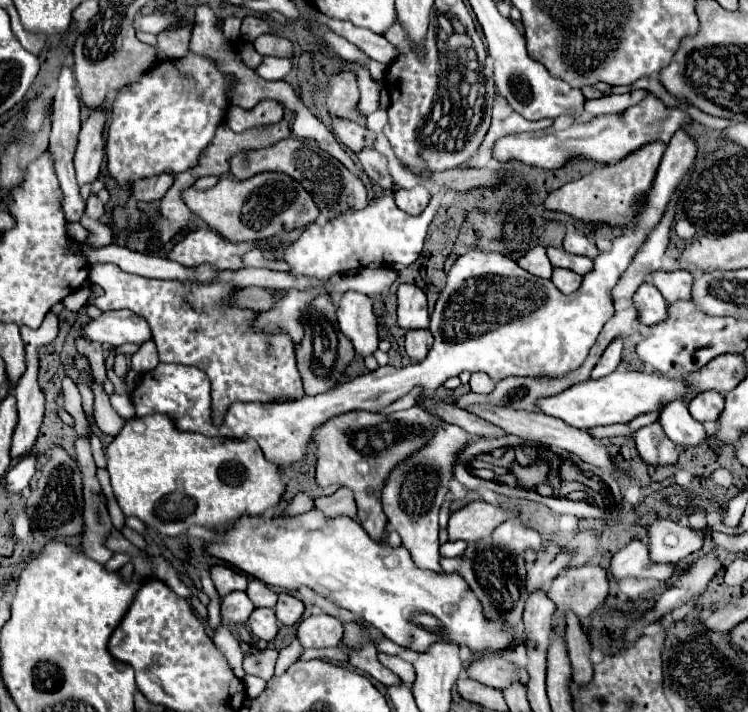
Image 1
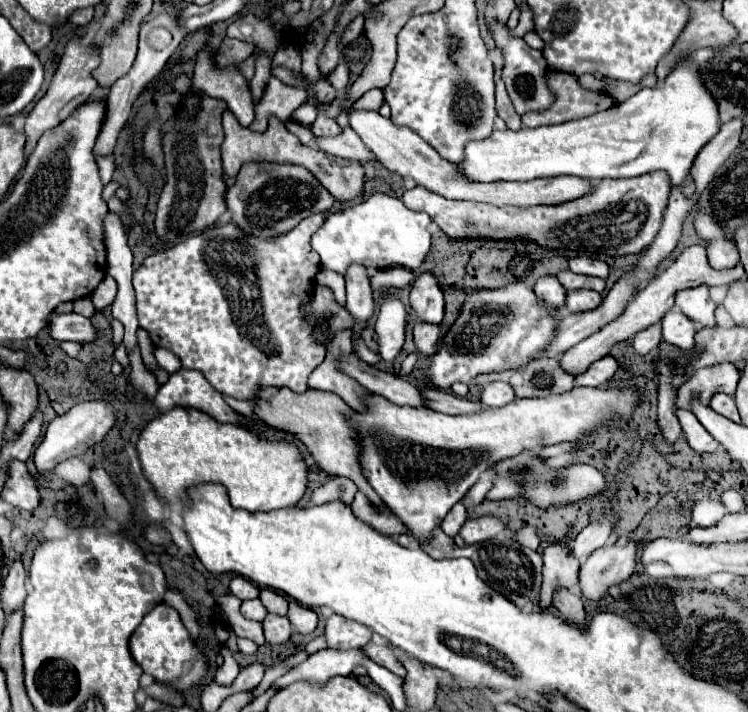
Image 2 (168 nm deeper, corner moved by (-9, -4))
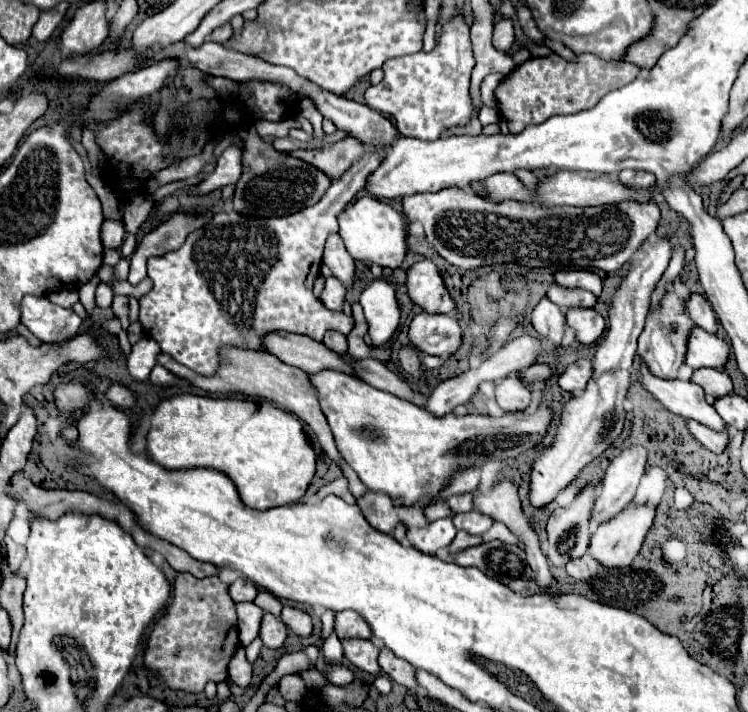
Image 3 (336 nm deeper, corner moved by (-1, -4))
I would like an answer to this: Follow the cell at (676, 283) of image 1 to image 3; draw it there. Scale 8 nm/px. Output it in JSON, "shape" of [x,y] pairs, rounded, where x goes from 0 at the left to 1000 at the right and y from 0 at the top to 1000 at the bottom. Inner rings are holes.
{"shape":[[[925,413],[920,419],[920,438],[922,438],[922,447],[936,458],[941,461],[944,466],[957,466],[960,463],[960,452],[957,452],[957,438],[952,433],[952,427],[939,416],[939,413]]]}

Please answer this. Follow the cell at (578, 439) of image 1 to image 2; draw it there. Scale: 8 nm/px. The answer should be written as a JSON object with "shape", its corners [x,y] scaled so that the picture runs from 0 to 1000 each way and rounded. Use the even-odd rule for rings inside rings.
{"shape":[[[567,545],[564,548],[570,567],[583,576],[583,579],[594,579],[594,581],[636,581],[636,579],[647,579],[650,570],[644,565],[628,565],[623,559],[612,559],[602,551],[586,551],[580,545]]]}

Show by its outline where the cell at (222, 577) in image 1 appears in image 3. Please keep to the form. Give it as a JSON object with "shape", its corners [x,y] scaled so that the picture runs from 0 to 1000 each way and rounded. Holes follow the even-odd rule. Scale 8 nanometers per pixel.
{"shape":[[[318,812],[307,823],[307,837],[313,846],[337,846],[342,840],[342,834],[345,834],[345,829],[332,812]]]}

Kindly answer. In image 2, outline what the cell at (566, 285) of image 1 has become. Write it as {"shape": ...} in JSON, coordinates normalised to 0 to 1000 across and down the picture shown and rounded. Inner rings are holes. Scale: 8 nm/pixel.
{"shape":[[[762,407],[757,413],[757,430],[762,438],[781,438],[783,433],[794,433],[794,427],[799,427],[799,421],[805,421],[805,413],[799,413],[797,407]]]}

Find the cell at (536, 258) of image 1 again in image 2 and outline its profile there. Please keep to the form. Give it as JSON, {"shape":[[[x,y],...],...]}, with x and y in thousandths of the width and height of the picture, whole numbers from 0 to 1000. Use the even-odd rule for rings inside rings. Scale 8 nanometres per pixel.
{"shape":[[[741,385],[719,390],[714,410],[719,410],[719,416],[725,416],[725,421],[738,427],[741,433],[749,433],[757,419],[757,404],[751,404],[751,399],[746,399],[746,390]]]}

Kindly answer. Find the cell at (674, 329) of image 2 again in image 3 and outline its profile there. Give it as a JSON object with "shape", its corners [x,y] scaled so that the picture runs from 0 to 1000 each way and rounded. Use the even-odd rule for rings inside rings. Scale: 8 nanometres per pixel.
{"shape":[[[928,461],[922,469],[922,492],[917,497],[917,511],[928,520],[933,517],[957,517],[963,522],[971,520],[976,503],[976,486],[939,461]]]}

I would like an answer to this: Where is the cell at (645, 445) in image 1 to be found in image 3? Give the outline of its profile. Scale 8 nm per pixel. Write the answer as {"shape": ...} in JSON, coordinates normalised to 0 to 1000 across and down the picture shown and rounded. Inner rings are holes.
{"shape":[[[896,396],[890,402],[890,413],[885,416],[880,433],[874,433],[866,447],[864,447],[864,458],[861,466],[856,469],[853,478],[853,500],[858,506],[864,506],[864,511],[869,511],[869,520],[877,528],[885,531],[904,531],[906,517],[917,508],[917,492],[920,492],[920,472],[925,466],[925,461],[930,461],[930,455],[922,449],[920,435],[917,435],[917,416],[906,416],[904,413],[904,399]]]}

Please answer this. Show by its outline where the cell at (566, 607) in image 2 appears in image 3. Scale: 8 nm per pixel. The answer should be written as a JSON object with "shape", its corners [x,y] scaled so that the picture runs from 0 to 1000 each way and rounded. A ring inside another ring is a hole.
{"shape":[[[668,674],[663,677],[658,685],[652,685],[650,691],[647,688],[636,688],[634,691],[634,716],[647,722],[647,725],[655,725],[660,733],[671,733],[682,742],[682,747],[698,761],[701,767],[701,775],[703,775],[703,787],[714,803],[714,815],[725,823],[725,826],[733,826],[733,820],[741,815],[735,798],[733,798],[733,787],[730,781],[725,778],[722,772],[722,758],[719,758],[719,750],[717,744],[709,739],[709,733],[701,728],[698,722],[698,713],[695,713],[695,699],[693,699],[693,688],[690,683],[682,677],[682,674]]]}

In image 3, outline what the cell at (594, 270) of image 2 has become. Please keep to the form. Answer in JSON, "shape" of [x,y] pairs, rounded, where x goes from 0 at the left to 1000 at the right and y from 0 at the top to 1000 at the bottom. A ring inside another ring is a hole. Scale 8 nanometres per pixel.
{"shape":[[[749,379],[741,385],[741,396],[751,404],[778,404],[799,416],[805,410],[805,393],[797,382],[789,379]]]}

